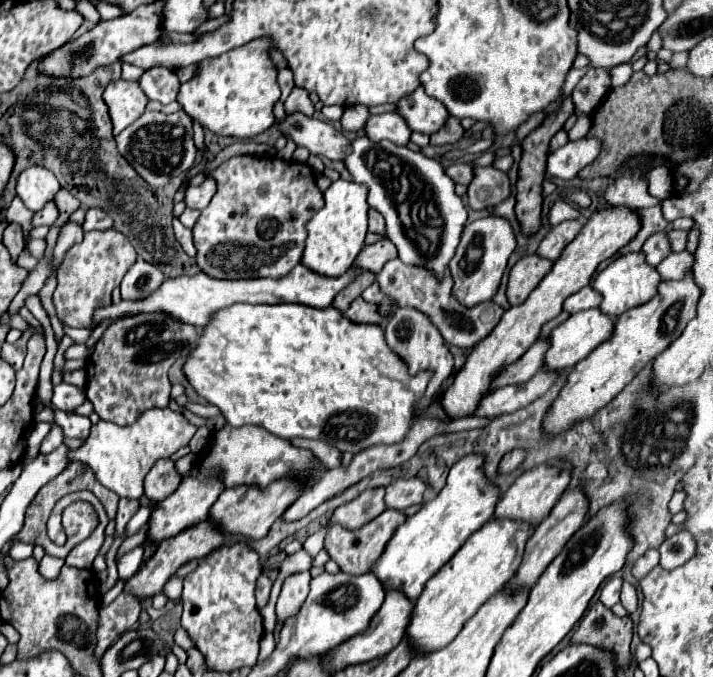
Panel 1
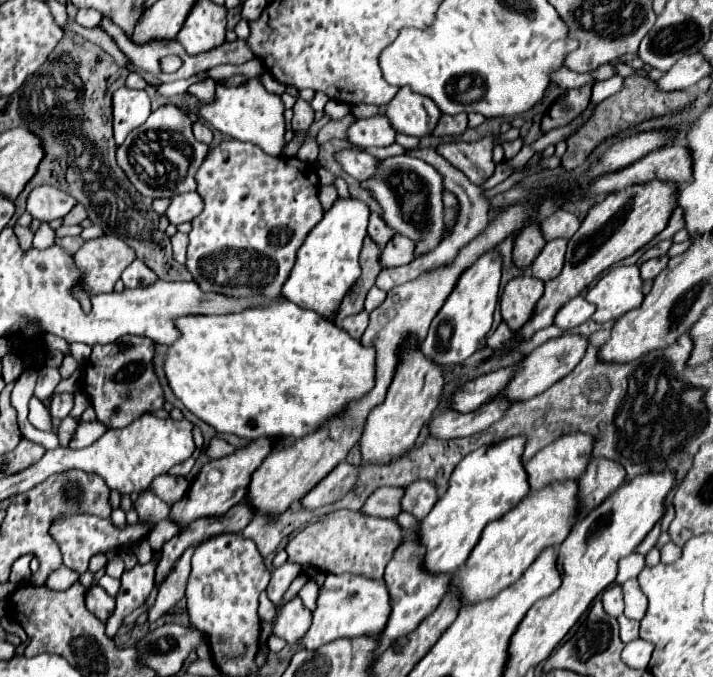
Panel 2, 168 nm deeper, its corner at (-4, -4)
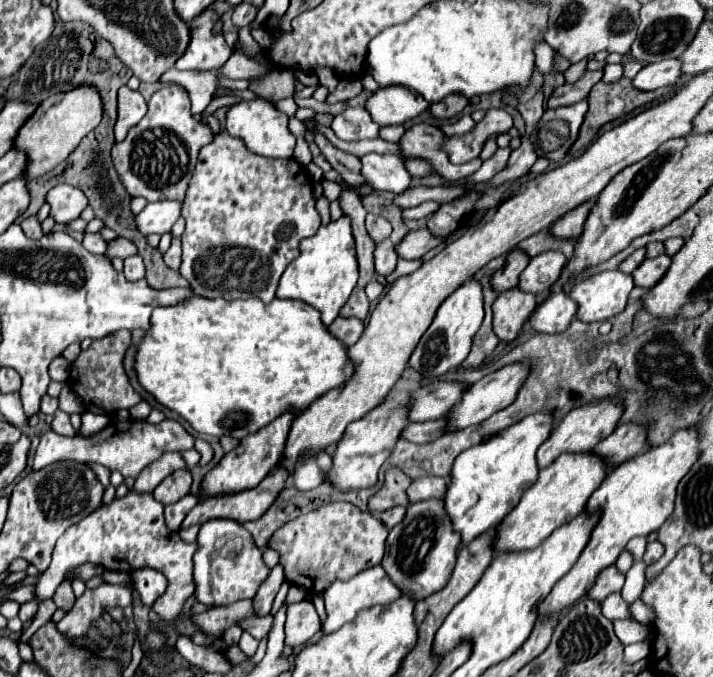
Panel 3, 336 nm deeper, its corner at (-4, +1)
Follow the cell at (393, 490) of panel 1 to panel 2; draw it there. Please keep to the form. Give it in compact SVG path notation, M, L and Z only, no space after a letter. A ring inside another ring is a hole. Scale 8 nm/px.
M414 481L412 485L406 487L406 495L402 499L402 509L414 515L418 521L422 521L434 503L438 501L438 493L434 483L430 481Z

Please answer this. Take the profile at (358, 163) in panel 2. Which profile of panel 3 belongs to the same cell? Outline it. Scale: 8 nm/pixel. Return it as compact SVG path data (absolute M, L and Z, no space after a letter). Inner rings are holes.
M364 154L362 158L362 178L374 186L376 190L390 190L390 192L404 192L412 176L404 170L402 160L386 154Z

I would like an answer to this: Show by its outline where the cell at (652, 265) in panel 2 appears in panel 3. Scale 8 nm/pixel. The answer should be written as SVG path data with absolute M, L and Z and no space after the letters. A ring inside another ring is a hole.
M666 254L644 260L644 262L632 272L636 286L652 288L652 286L664 276L664 272L668 270L668 266L670 266L670 258L668 258Z

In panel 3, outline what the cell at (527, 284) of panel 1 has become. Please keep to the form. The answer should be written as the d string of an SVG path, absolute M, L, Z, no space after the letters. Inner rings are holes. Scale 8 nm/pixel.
M512 288L500 292L496 302L492 304L494 310L494 332L502 342L512 342L528 316L536 310L536 296L528 294L520 288Z

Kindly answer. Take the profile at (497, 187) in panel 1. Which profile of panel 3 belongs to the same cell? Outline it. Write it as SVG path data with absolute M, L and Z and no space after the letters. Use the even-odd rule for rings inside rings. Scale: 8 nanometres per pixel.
M416 124L410 130L406 130L406 134L400 140L400 146L406 156L426 158L434 166L434 170L438 170L438 174L448 182L462 180L474 174L482 166L482 158L474 158L466 164L452 164L442 148L442 142L446 142L446 138L448 136L438 126Z

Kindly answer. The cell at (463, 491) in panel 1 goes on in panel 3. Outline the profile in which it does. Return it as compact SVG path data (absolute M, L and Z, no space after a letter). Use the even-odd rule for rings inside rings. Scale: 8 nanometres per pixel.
M532 414L516 422L514 426L486 438L478 446L472 446L462 454L458 454L452 468L452 480L444 496L444 510L452 522L452 530L462 536L462 546L466 546L466 542L472 542L478 534L484 534L486 530L496 528L502 522L502 518L520 502L520 496L524 494L524 490L536 482L538 478L536 450L548 438L550 430L552 430L550 414Z

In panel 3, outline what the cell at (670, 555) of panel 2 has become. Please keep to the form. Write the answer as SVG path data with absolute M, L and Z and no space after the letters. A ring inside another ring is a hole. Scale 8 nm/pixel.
M650 542L644 554L644 562L646 564L654 564L656 560L660 560L660 556L664 554L664 546L660 542Z

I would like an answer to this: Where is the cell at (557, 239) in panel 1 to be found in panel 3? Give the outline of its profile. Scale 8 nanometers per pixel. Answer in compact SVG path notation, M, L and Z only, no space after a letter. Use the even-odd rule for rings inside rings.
M548 250L544 254L538 254L530 260L526 270L520 274L518 286L526 292L542 296L558 280L564 264L566 264L566 256L556 250Z

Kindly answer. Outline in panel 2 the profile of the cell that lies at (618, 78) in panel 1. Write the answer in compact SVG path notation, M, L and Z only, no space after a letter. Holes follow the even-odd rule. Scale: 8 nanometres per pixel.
M562 67L562 71L558 71L558 73L550 75L550 79L552 79L552 83L556 83L560 89L582 87L582 85L586 85L586 83L594 81L590 73L588 73L588 75L580 75L580 73L574 73L574 71L566 69L566 67Z

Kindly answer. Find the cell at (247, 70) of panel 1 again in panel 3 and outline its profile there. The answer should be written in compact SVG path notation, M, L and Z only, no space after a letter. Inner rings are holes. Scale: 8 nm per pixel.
M256 96L252 100L242 100L226 112L226 130L230 136L242 138L250 150L268 158L290 158L296 146L296 138L288 132L288 116L278 112L272 100Z

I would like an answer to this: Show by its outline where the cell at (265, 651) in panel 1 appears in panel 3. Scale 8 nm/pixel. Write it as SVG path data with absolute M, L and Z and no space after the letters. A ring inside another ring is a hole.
M270 614L265 617L251 616L238 624L243 631L250 632L258 641L267 638L273 624L274 617Z

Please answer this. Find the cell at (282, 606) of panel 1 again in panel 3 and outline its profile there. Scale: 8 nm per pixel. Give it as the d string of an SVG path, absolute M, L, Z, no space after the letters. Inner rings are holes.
M302 600L288 606L286 616L286 644L288 646L304 646L316 632L320 630L320 618L312 606L312 602Z

